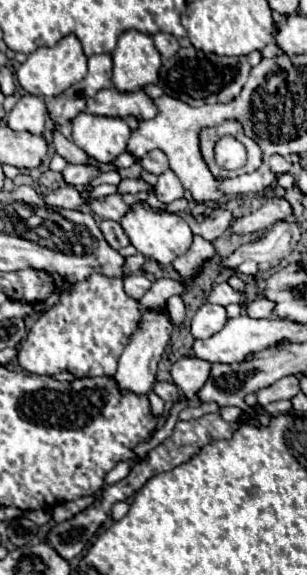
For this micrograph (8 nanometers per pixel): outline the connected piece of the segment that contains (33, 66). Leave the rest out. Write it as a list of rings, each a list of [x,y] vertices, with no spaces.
[[[74,35],[64,37],[54,47],[38,47],[34,53],[28,55],[28,59],[16,71],[16,77],[18,77],[20,87],[26,93],[36,95],[36,97],[42,97],[42,99],[60,95],[70,85],[82,81],[84,75],[86,75],[86,55],[82,51],[80,41]]]

